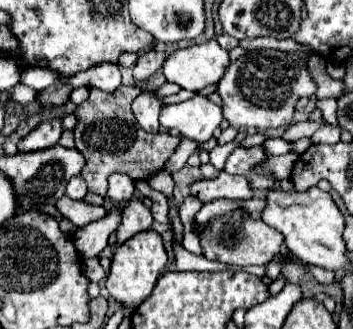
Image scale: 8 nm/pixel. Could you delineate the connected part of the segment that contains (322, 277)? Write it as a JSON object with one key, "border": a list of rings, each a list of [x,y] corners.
{"border":[[[309,266],[309,272],[311,272],[321,284],[335,282],[335,272],[331,272],[331,270],[325,270],[325,268],[319,268],[319,266]]]}

